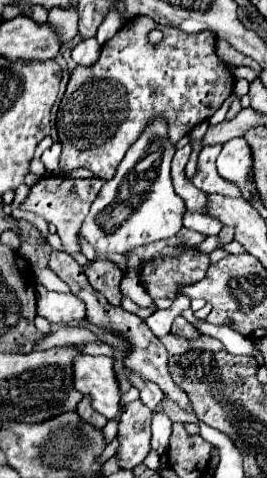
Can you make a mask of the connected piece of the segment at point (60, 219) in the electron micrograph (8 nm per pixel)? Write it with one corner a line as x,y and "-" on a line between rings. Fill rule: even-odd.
46,175
36,185
32,185
30,195
20,205
20,209
32,211
38,217
42,217
46,223
52,223
58,229
58,235
62,239
66,253
82,253
80,243
78,243
78,231
102,185
104,185
104,179
96,179
96,177
72,179
72,177
62,177
62,175

